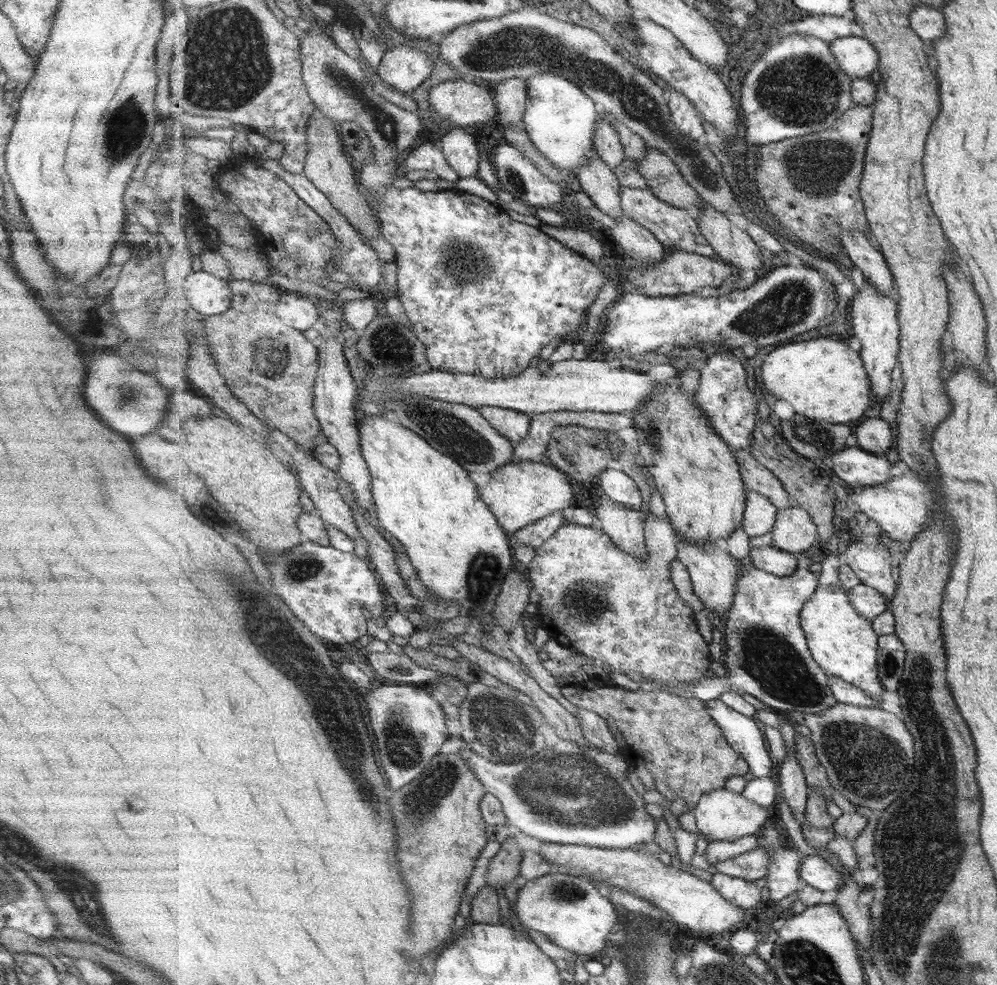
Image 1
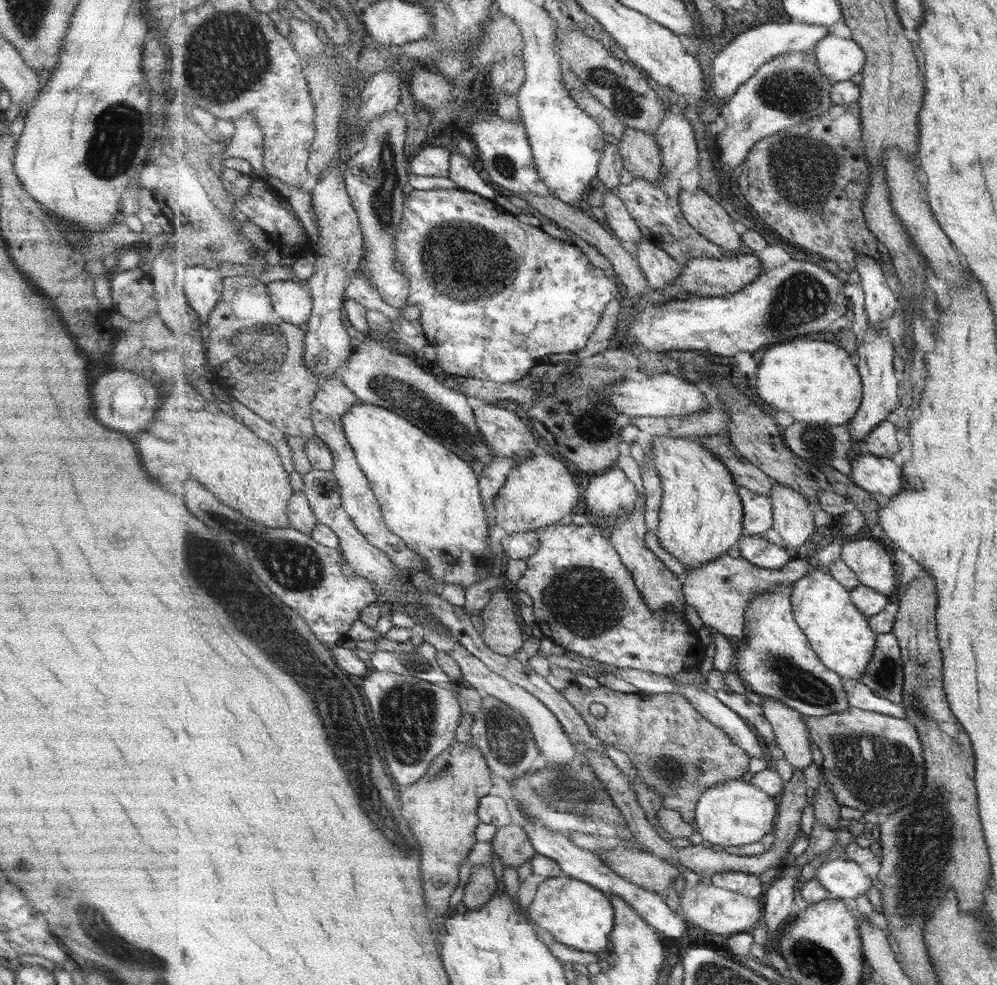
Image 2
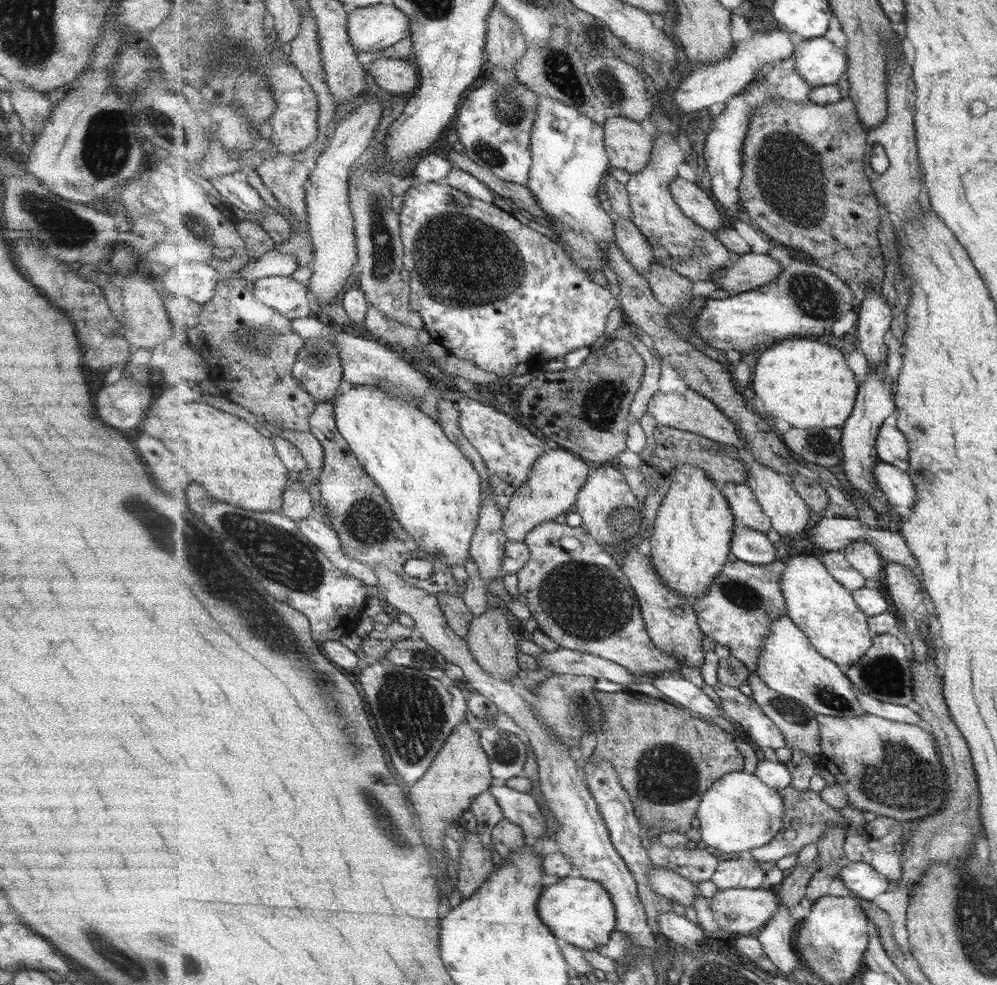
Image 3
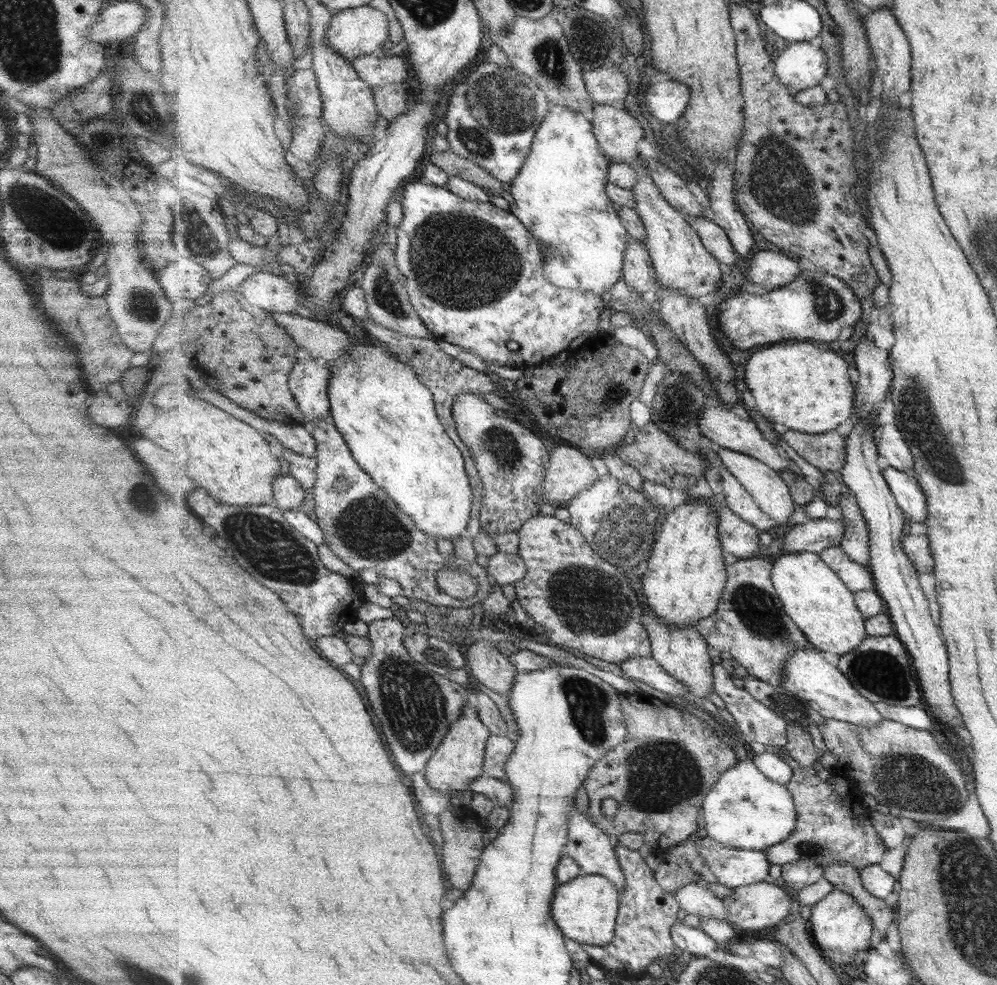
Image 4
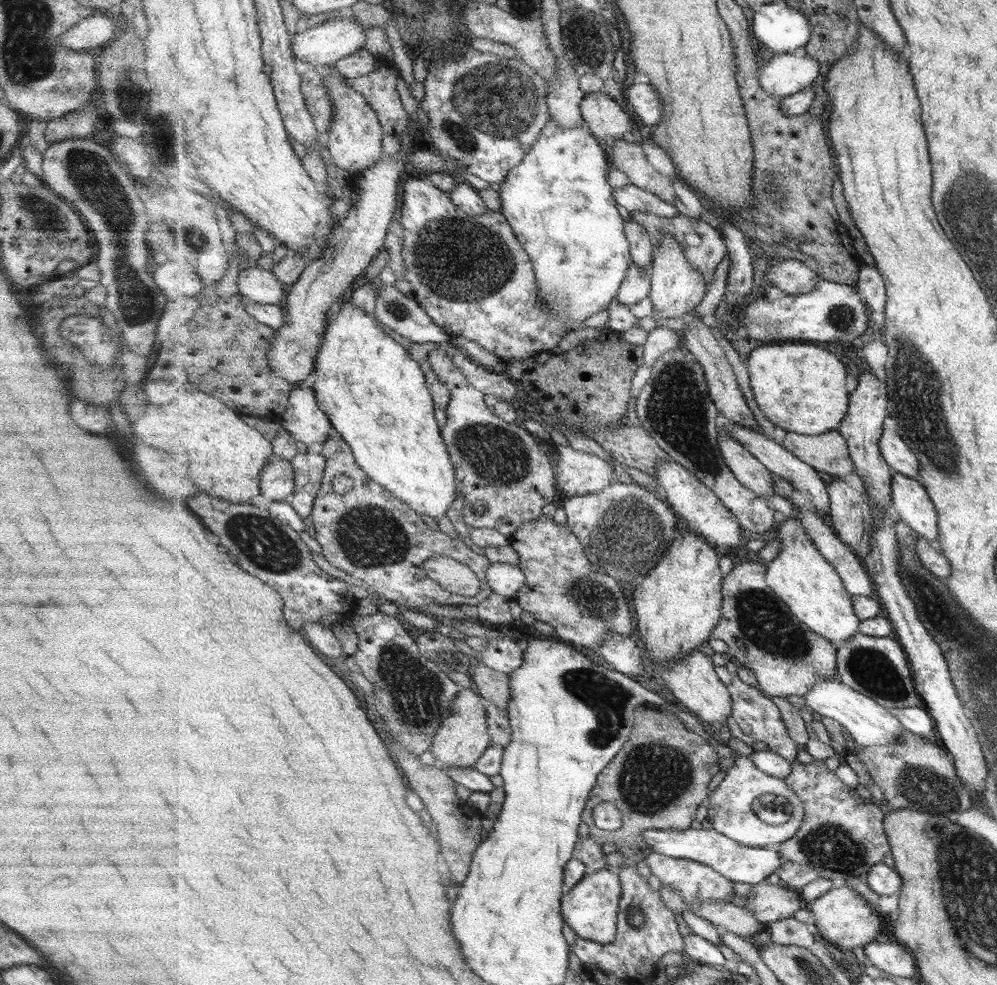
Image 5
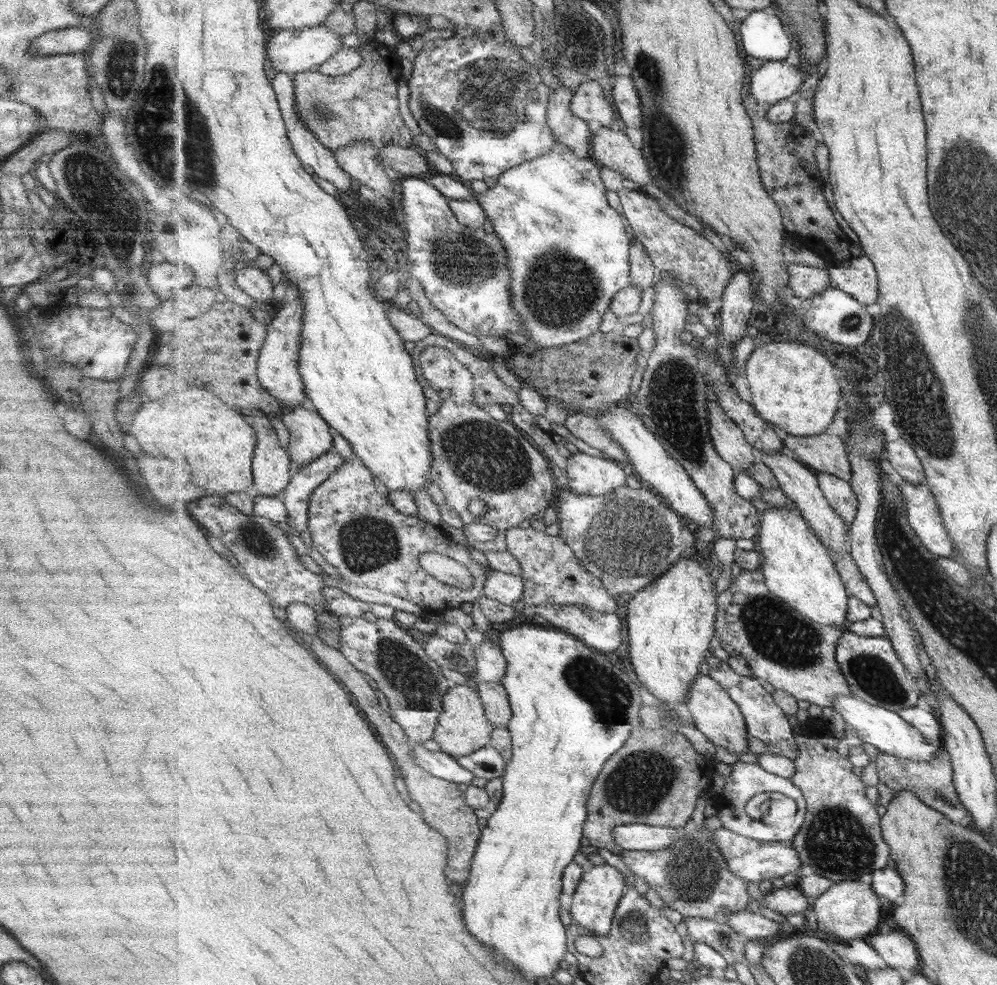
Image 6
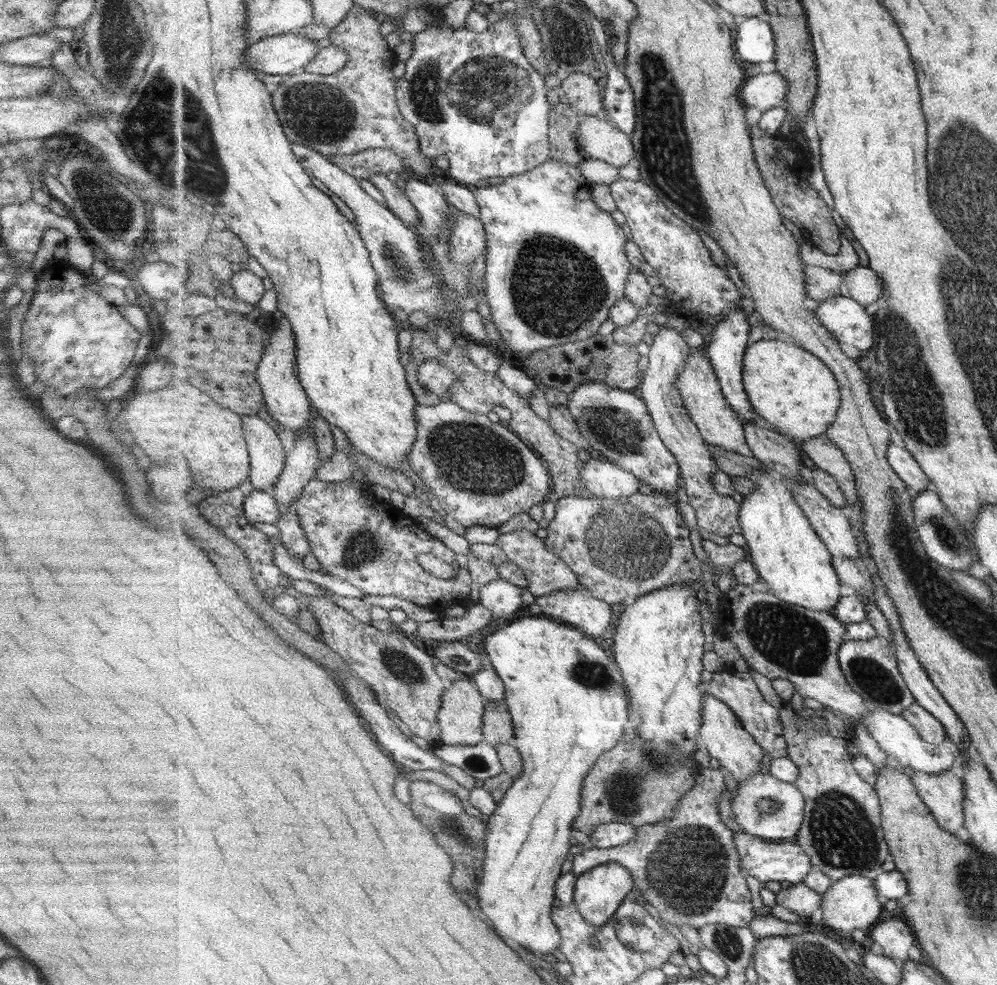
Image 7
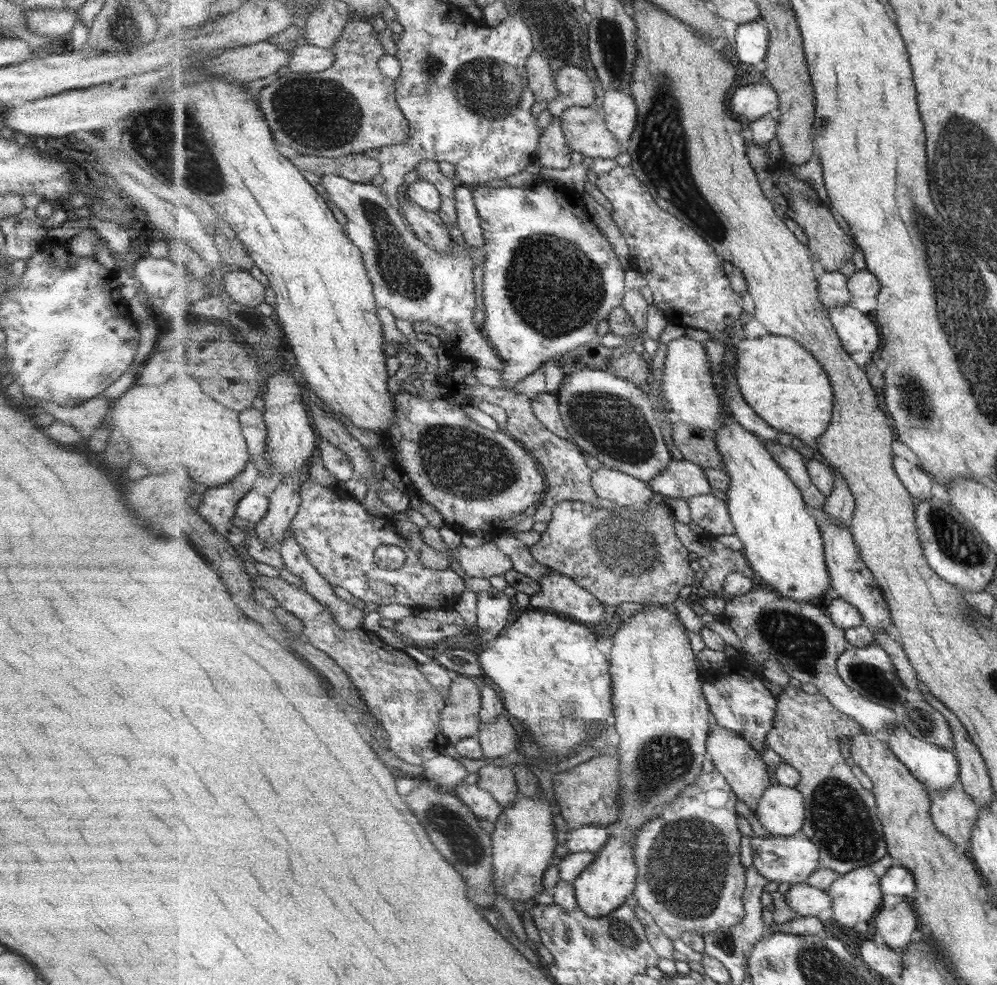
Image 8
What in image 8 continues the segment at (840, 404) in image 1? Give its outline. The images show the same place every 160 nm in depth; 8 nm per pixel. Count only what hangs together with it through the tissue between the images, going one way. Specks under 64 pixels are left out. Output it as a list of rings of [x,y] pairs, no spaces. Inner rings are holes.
[[[767,334],[736,341],[736,380],[745,400],[773,428],[788,433],[811,447],[827,430],[833,416],[833,386],[819,360],[793,338]]]

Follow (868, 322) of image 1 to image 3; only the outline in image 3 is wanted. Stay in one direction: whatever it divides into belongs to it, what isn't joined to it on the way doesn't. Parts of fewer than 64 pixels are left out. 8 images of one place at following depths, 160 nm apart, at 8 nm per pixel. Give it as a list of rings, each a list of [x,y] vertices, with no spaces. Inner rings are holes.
[[[876,364],[869,367],[865,382],[859,387],[858,398],[851,413],[849,420],[842,426],[842,449],[844,461],[842,468],[850,485],[857,490],[861,498],[866,499],[868,504],[882,514],[889,512],[890,505],[885,494],[881,494],[878,482],[875,480],[875,467],[880,461],[877,456],[877,434],[883,426],[883,422],[895,412],[896,404],[894,401],[895,385],[885,386],[885,364]]]

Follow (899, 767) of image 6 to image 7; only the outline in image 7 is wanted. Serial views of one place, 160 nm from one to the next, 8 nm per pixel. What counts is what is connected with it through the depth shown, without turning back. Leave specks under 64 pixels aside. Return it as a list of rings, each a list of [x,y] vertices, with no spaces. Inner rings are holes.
[[[903,767],[903,769],[911,772],[919,794],[943,829],[957,834],[963,826],[966,826],[964,781],[950,771],[927,774],[911,768]]]

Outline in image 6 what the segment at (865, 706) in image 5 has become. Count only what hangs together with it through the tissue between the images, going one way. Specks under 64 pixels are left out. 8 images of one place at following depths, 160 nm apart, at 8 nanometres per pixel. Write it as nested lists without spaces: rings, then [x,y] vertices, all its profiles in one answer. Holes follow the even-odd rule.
[[[855,695],[838,696],[831,708],[838,712],[856,730],[863,742],[872,744],[879,752],[885,752],[901,759],[927,762],[934,759],[942,750],[942,747],[931,744],[927,737],[918,728],[915,728],[915,725],[909,724],[893,709],[871,704],[869,701],[865,701]]]

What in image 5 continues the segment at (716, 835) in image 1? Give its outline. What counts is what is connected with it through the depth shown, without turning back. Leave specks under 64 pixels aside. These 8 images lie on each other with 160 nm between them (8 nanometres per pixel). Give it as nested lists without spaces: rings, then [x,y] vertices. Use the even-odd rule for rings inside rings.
[[[738,755],[735,757],[734,765],[726,771],[723,780],[710,794],[707,820],[712,824],[713,829],[739,841],[742,845],[779,850],[783,843],[798,834],[806,820],[806,808],[798,792],[787,784],[786,779],[771,776],[759,770],[751,757]],[[762,794],[778,794],[793,803],[794,813],[789,822],[781,826],[767,825],[753,812],[753,801]]]

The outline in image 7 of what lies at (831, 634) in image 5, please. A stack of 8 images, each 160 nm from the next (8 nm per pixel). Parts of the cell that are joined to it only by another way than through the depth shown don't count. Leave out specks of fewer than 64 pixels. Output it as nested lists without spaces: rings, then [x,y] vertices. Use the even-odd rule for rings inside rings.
[[[765,470],[755,473],[750,478],[758,485],[748,495],[745,495],[739,520],[742,525],[741,534],[746,540],[745,549],[749,558],[753,560],[753,565],[761,579],[770,585],[771,590],[782,602],[786,601],[810,610],[832,613],[835,606],[839,604],[839,600],[842,599],[841,579],[839,579],[838,570],[835,569],[827,545],[819,537],[819,533],[814,529],[806,512],[803,512],[798,501],[795,500],[788,481],[776,480]]]

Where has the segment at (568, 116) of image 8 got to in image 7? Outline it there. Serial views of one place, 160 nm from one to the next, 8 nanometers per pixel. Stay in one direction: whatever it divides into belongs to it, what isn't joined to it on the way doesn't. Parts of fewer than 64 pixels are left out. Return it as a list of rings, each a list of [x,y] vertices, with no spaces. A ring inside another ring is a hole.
[[[586,115],[575,135],[589,159],[604,160],[617,168],[629,164],[638,154],[632,136],[610,124],[605,116]]]

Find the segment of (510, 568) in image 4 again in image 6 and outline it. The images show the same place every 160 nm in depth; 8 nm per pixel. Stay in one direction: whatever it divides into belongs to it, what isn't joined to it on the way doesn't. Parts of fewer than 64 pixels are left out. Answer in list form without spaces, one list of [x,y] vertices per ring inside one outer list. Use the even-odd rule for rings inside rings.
[[[494,571],[488,576],[485,586],[486,596],[502,604],[513,606],[523,600],[525,590],[521,576]]]

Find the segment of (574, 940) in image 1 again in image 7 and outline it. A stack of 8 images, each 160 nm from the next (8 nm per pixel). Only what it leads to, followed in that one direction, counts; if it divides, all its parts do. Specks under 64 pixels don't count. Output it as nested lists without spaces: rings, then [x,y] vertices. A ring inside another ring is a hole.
[[[618,862],[604,864],[578,876],[574,890],[574,904],[579,909],[579,913],[584,916],[589,929],[603,927],[614,918],[614,914],[624,903],[627,894],[635,888],[634,876],[626,866]]]

